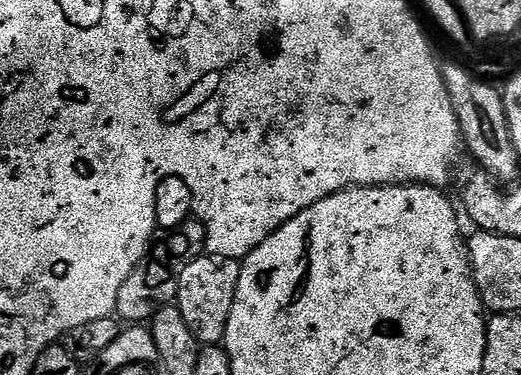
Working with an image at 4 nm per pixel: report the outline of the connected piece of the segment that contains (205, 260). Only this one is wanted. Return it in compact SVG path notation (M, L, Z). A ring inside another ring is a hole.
M208 253L192 258L185 272L181 272L174 305L179 307L181 316L185 316L189 332L193 332L193 336L201 344L222 343L225 328L229 324L229 312L233 312L233 296L237 292L237 280L240 276L240 259Z

